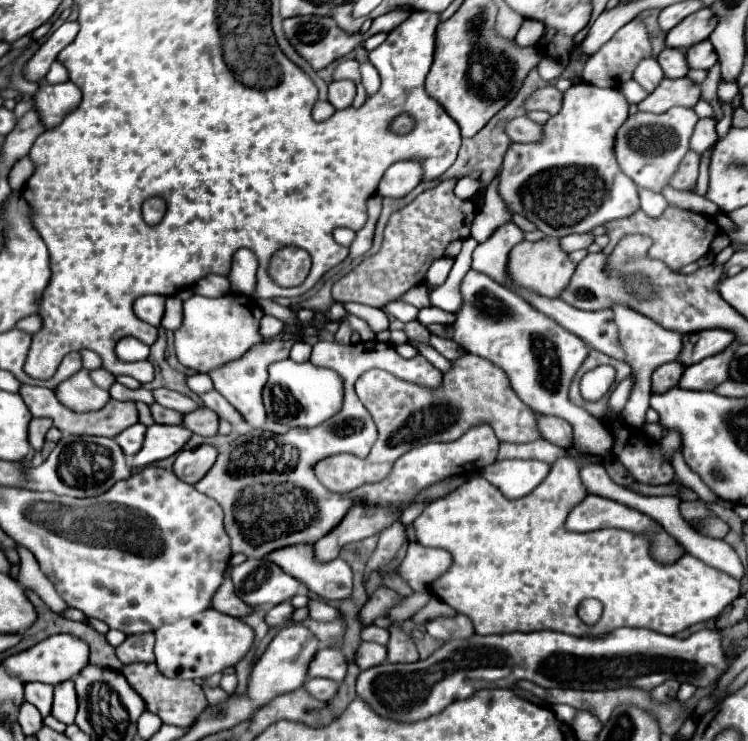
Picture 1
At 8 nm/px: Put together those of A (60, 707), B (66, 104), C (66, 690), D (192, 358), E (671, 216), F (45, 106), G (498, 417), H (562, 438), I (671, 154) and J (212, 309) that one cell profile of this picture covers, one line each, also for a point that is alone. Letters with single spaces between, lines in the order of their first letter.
A C
B F
D J
E
G
H
I

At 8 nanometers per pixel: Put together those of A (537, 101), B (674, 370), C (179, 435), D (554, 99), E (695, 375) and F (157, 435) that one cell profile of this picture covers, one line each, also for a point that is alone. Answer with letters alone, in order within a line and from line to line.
A D
B
C F
E

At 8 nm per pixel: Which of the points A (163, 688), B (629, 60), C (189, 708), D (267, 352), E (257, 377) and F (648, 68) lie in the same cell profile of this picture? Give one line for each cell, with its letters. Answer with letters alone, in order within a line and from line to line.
A C
B
D E
F

